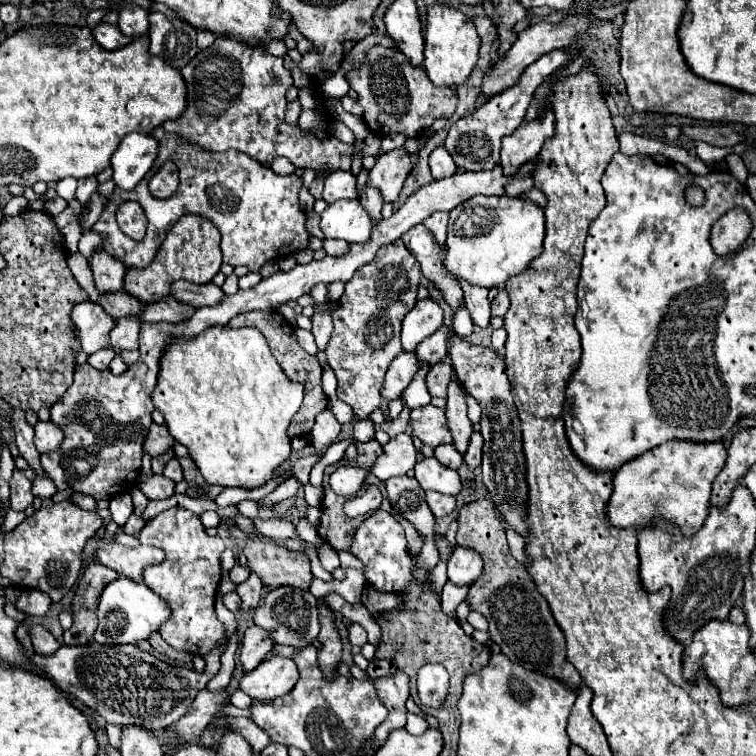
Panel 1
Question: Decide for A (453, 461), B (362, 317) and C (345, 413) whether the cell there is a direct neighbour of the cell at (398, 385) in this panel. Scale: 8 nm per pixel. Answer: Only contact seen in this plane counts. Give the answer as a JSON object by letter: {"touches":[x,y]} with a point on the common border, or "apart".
{"A":"apart","B":{"touches":[383,380]},"C":"apart"}

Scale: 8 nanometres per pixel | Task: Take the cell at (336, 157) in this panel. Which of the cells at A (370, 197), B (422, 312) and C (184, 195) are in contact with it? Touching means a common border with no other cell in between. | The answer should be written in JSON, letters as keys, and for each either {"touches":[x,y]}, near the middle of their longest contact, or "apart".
{"A":"apart","B":"apart","C":{"touches":[214,150]}}

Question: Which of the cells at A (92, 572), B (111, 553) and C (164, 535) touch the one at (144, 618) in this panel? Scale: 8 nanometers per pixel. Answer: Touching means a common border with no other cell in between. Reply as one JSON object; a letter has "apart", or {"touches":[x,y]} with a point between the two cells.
{"A":{"touches":[98,604]},"B":{"touches":[130,578]},"C":{"touches":[161,598]}}

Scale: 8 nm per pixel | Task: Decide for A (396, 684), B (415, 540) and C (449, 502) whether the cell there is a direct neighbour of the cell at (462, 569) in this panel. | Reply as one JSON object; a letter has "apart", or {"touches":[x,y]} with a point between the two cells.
{"A":"apart","B":"apart","C":"apart"}

